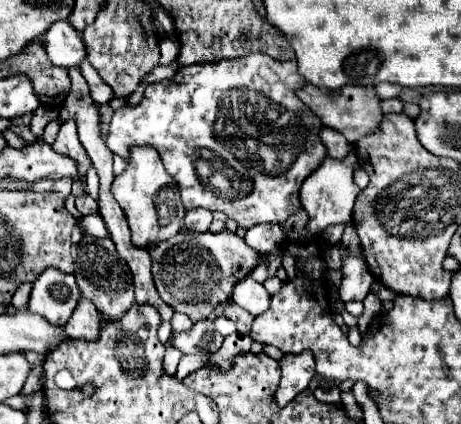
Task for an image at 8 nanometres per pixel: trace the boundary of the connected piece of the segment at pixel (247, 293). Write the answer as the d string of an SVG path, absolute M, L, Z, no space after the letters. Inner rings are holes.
M246 276L246 280L240 280L234 286L232 302L240 304L244 310L248 310L250 314L258 316L258 314L268 310L268 306L270 306L270 294L266 292L266 288L260 282L256 282L250 276Z

